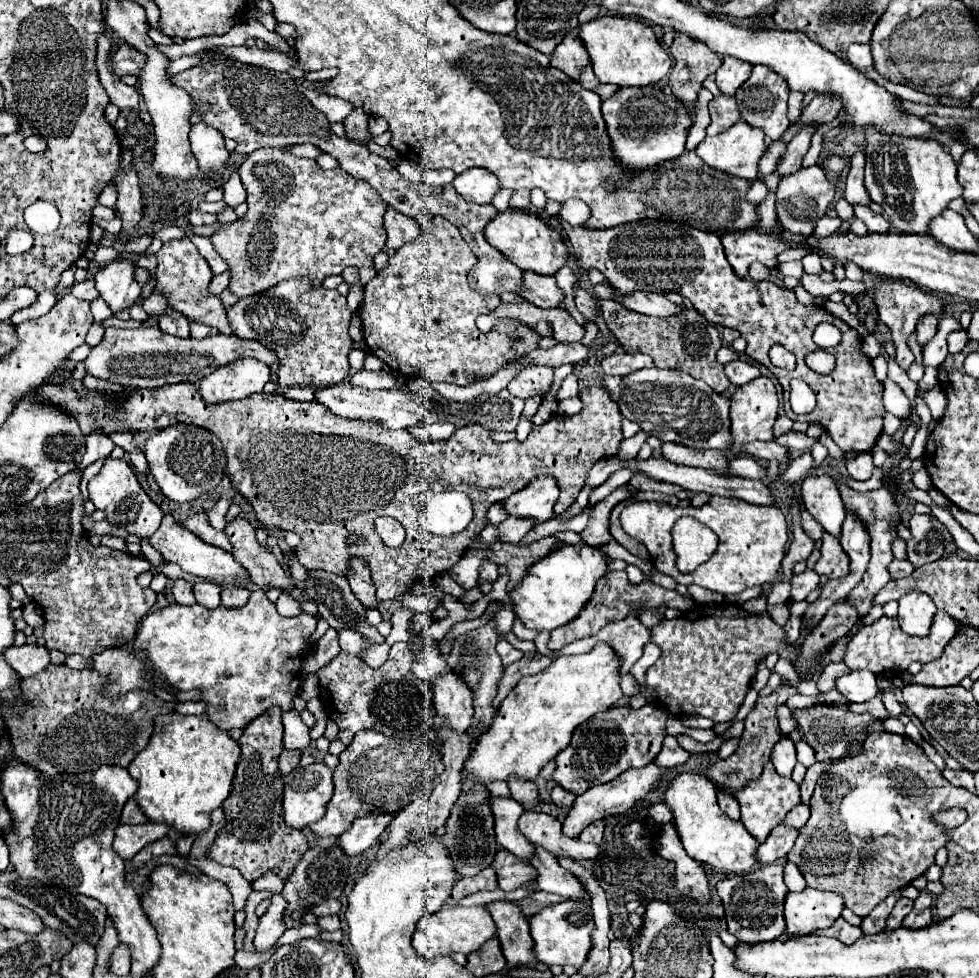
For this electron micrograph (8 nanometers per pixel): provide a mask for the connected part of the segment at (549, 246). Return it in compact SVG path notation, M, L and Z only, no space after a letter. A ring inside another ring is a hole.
M509 208L507 212L497 214L497 218L491 224L487 224L485 238L493 248L497 248L519 268L531 268L533 272L543 276L555 276L569 258L569 248L565 246L561 234L553 230L547 222L543 222L539 216L529 214L525 210Z

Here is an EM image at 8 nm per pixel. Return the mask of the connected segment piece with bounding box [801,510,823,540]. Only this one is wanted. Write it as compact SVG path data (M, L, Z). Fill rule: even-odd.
M803 510L801 512L801 518L803 518L803 530L805 530L805 534L809 536L809 538L813 538L813 540L819 540L821 536L823 536L823 528L809 516L809 512L807 510Z

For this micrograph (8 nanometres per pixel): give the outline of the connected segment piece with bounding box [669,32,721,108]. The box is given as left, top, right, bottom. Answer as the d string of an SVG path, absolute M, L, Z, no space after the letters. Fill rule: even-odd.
M675 32L675 42L671 44L673 68L669 74L669 86L675 96L695 108L697 92L703 86L703 80L717 72L721 66L719 56L711 52L705 44L685 36L683 32Z

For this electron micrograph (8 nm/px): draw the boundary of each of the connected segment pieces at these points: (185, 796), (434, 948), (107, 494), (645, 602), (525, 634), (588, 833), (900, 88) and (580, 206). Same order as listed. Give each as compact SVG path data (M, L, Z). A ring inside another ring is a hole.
M171 712L153 718L149 746L129 764L129 774L139 782L135 800L153 822L167 822L177 834L199 834L209 824L211 810L219 808L231 792L239 744L227 730L219 730L205 714L185 716Z
M483 906L441 908L433 914L423 916L423 920L419 920L417 930L413 934L413 946L415 946L419 956L431 960L431 958L437 958L437 956L453 954L453 952L471 954L471 952L479 950L495 934L497 934L497 926L495 926L489 910L483 908Z
M111 458L105 460L101 472L89 482L89 498L95 504L95 508L105 512L109 524L125 528L127 532L137 534L139 538L151 536L155 528L159 528L159 520L163 518L161 508L145 494L137 476L133 474L131 466L125 460L111 460Z
M613 572L613 576L605 576L603 580L599 580L599 588L595 590L595 596L591 598L591 604L587 604L587 608L581 612L581 616L577 616L571 624L567 624L567 628L555 628L555 632L551 632L549 648L551 650L561 650L565 644L571 644L571 642L575 642L579 638L595 636L603 626L607 626L609 622L615 622L615 620L623 620L623 616L627 616L631 610L659 608L663 604L671 606L671 608L677 608L681 612L691 610L695 606L693 600L687 600L687 598L679 596L675 590L655 586L649 580L645 580L639 586L631 586L625 572Z
M518 618L514 620L512 632L515 632L515 636L521 638L521 640L533 640L533 638L537 636L535 630L529 630L529 628L526 628Z
M603 820L593 822L593 824L589 824L589 826L579 834L579 840L581 840L581 842L595 842L595 844L599 844L601 838L603 838L603 828L605 828L605 822L603 822Z
M875 69L867 71L859 71L863 73L866 77L874 80L879 85L883 86L887 91L897 95L903 100L909 100L915 103L922 103L927 105L937 105L938 99L935 95L927 95L925 93L919 92L912 87L902 84L893 83L877 73Z
M567 200L563 202L563 208L561 208L561 218L567 220L569 224L577 226L577 224L585 224L591 216L591 210L587 204L583 204L583 200Z

